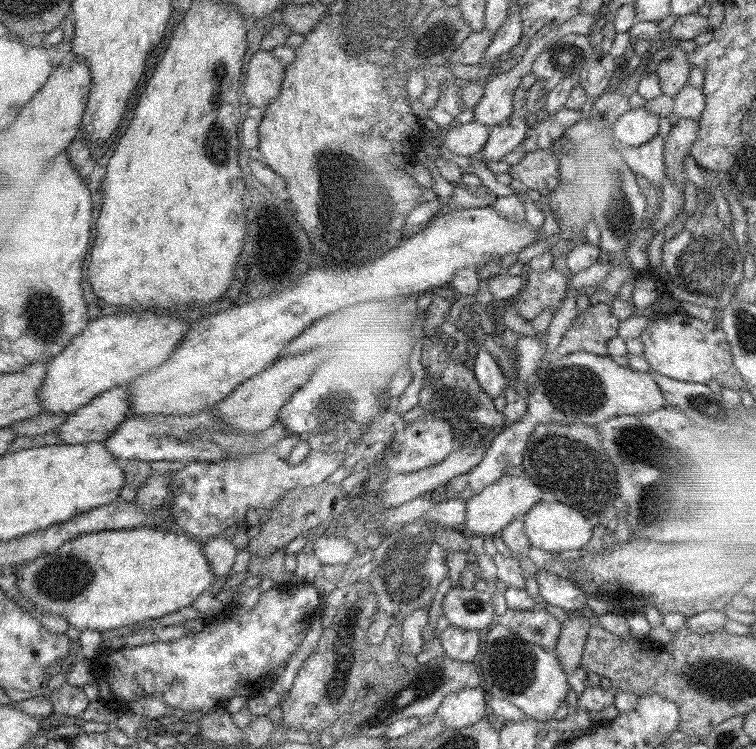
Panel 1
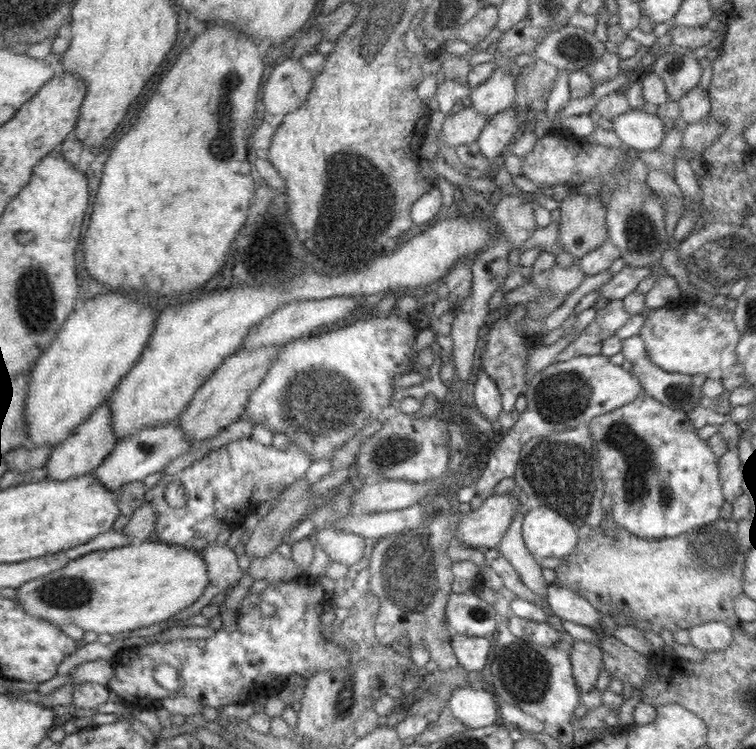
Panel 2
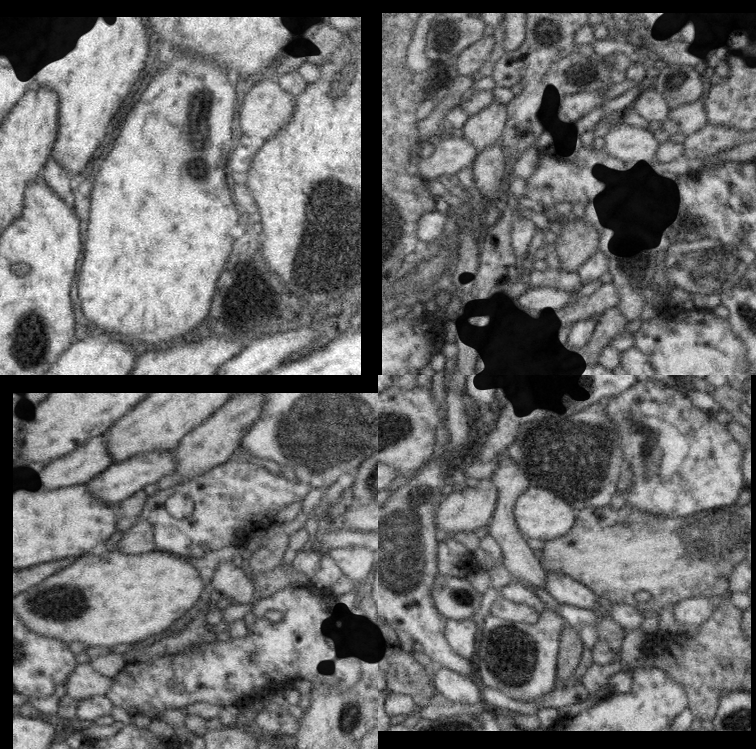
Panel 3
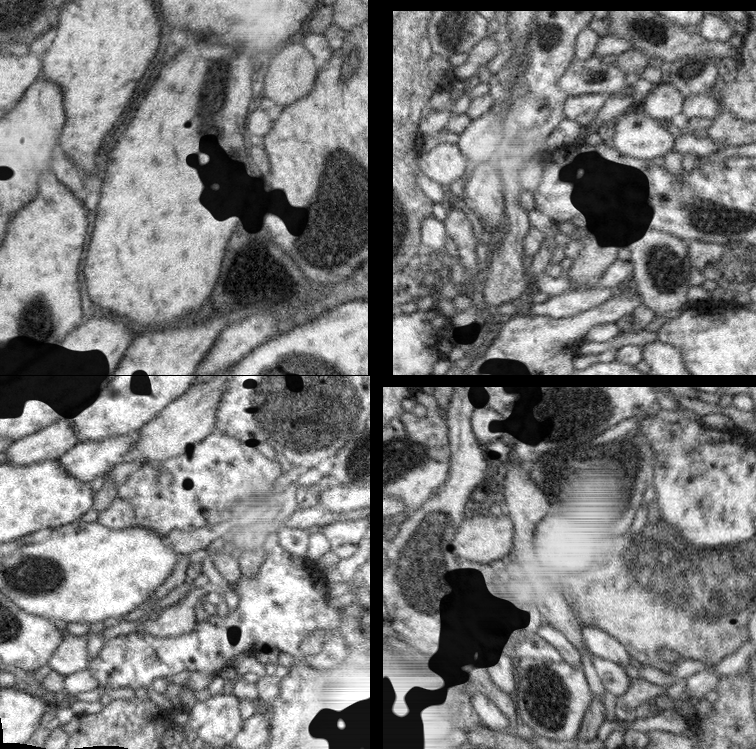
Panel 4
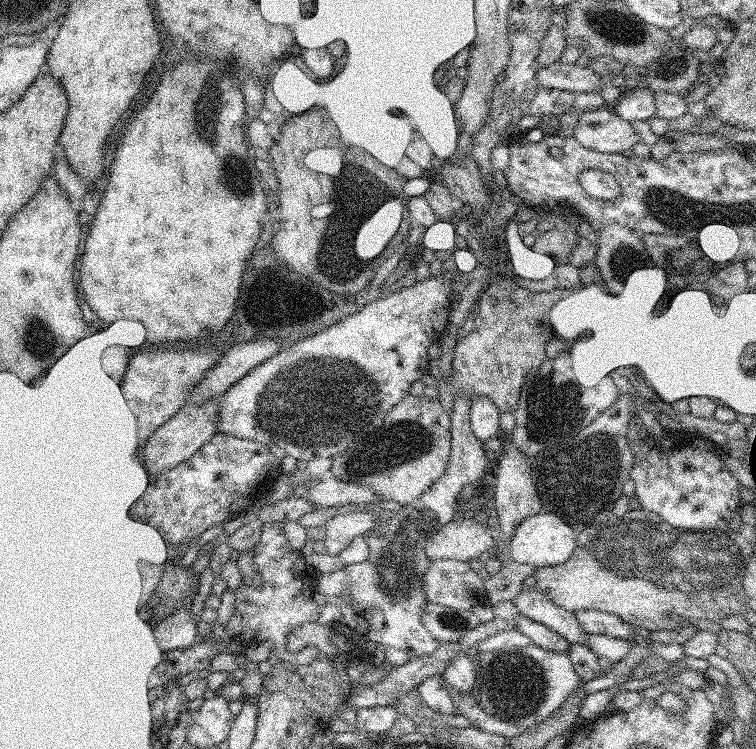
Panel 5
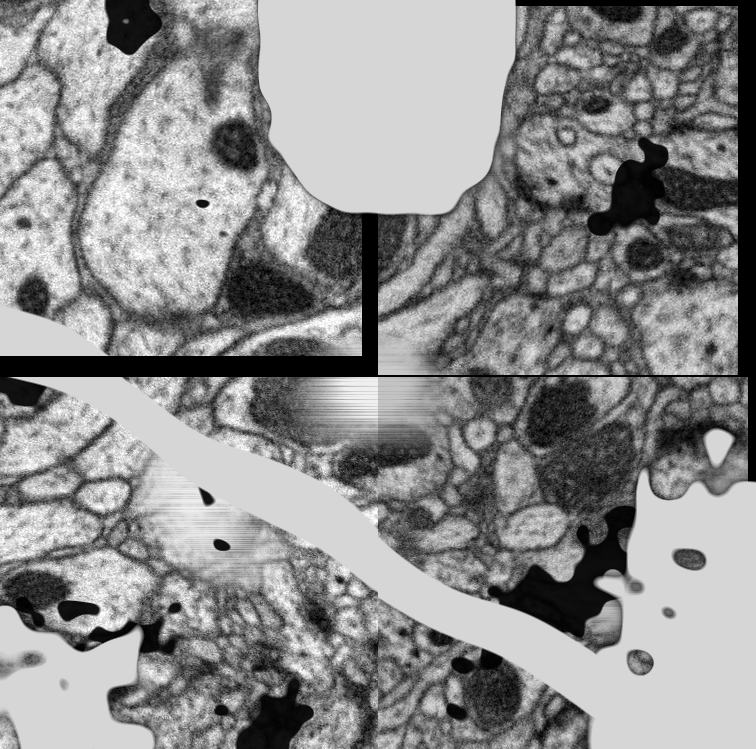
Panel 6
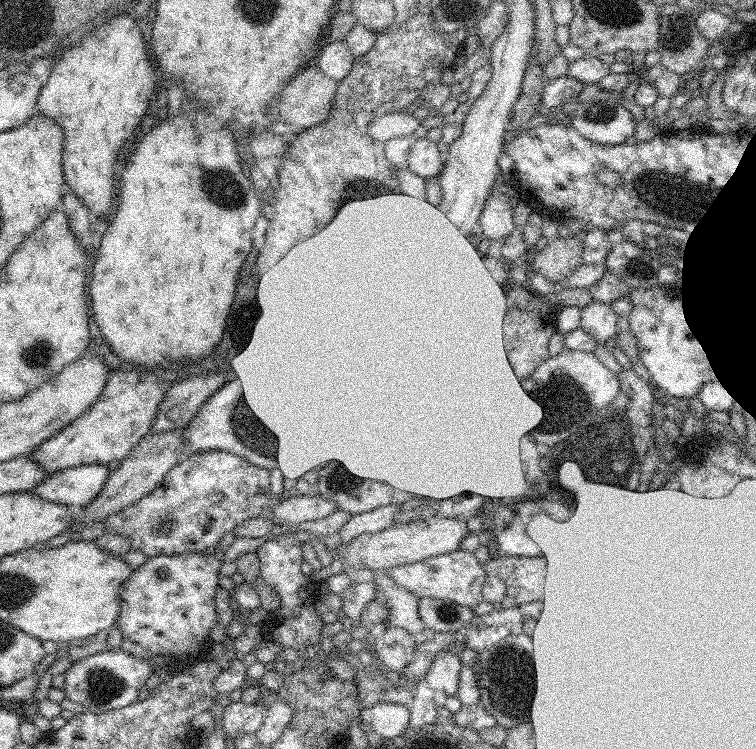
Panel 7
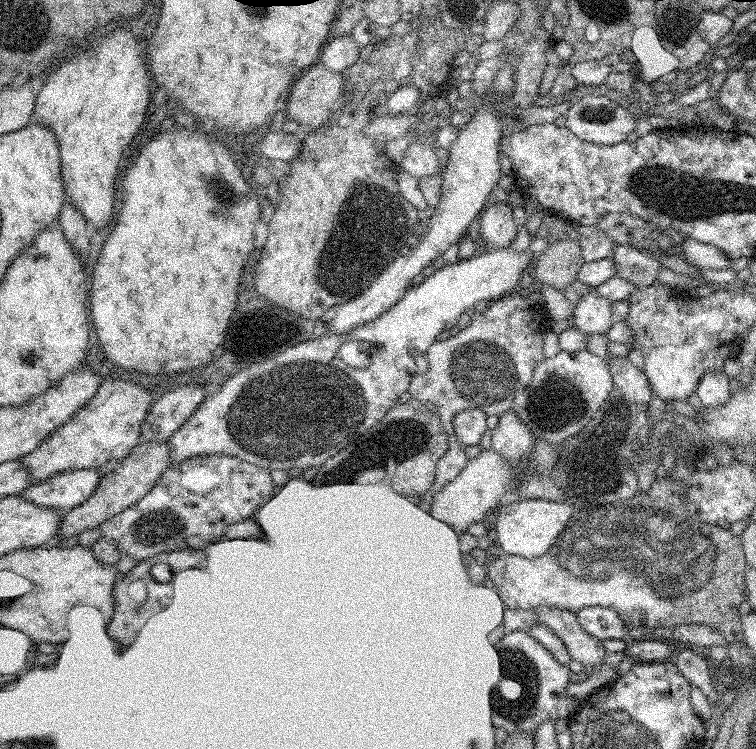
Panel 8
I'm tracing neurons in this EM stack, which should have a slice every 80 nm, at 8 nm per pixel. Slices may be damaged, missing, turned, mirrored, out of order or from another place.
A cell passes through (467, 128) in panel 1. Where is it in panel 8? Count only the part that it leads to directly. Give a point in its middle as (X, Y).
(421, 161)

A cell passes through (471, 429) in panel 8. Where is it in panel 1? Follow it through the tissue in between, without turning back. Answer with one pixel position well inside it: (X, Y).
(489, 376)

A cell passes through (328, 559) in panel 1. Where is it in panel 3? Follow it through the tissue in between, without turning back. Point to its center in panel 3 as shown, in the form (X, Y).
(356, 562)

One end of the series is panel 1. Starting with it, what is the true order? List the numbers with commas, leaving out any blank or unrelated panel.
1, 2, 3, 4, 5, 6, 7, 8

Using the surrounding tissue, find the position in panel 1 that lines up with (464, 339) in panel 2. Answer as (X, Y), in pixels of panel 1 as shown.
(465, 326)

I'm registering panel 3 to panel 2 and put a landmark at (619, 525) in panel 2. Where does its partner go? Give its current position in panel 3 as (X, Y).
(626, 509)

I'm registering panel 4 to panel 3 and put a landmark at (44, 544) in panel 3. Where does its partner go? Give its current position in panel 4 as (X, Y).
(26, 514)

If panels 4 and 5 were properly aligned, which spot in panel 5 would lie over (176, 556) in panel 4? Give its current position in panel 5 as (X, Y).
(178, 561)

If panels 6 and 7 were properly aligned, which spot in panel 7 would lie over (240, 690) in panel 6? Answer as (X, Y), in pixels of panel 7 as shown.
(229, 674)

